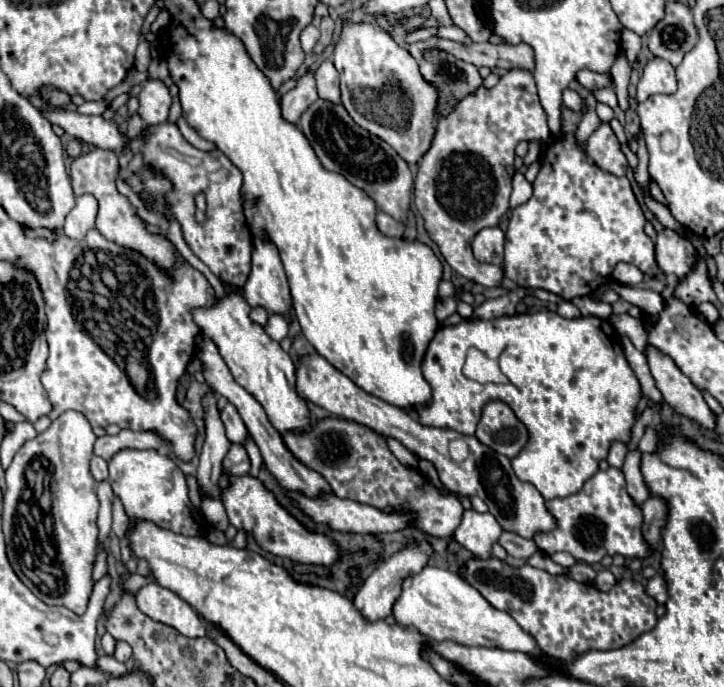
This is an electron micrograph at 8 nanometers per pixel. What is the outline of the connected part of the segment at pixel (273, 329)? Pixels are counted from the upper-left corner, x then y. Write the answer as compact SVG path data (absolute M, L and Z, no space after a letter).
M272 315L270 321L264 325L264 331L274 339L274 341L282 341L288 335L288 325L284 323L284 319L280 315Z

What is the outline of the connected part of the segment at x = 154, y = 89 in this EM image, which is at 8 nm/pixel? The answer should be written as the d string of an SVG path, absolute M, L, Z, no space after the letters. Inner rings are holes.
M148 79L138 95L138 101L140 101L138 113L148 125L158 125L168 119L172 97L162 81Z

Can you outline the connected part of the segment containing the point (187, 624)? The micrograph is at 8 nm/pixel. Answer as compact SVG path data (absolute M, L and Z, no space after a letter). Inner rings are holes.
M156 583L144 585L136 593L136 603L142 613L152 617L154 621L180 629L180 633L184 633L186 637L206 635L204 623L198 619L196 611L186 601L182 601L174 591L166 587L160 587Z

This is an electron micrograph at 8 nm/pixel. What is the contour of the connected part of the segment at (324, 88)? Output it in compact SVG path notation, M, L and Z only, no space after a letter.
M322 61L322 65L316 69L316 85L318 95L326 101L340 101L340 89L338 89L338 71L332 61Z

